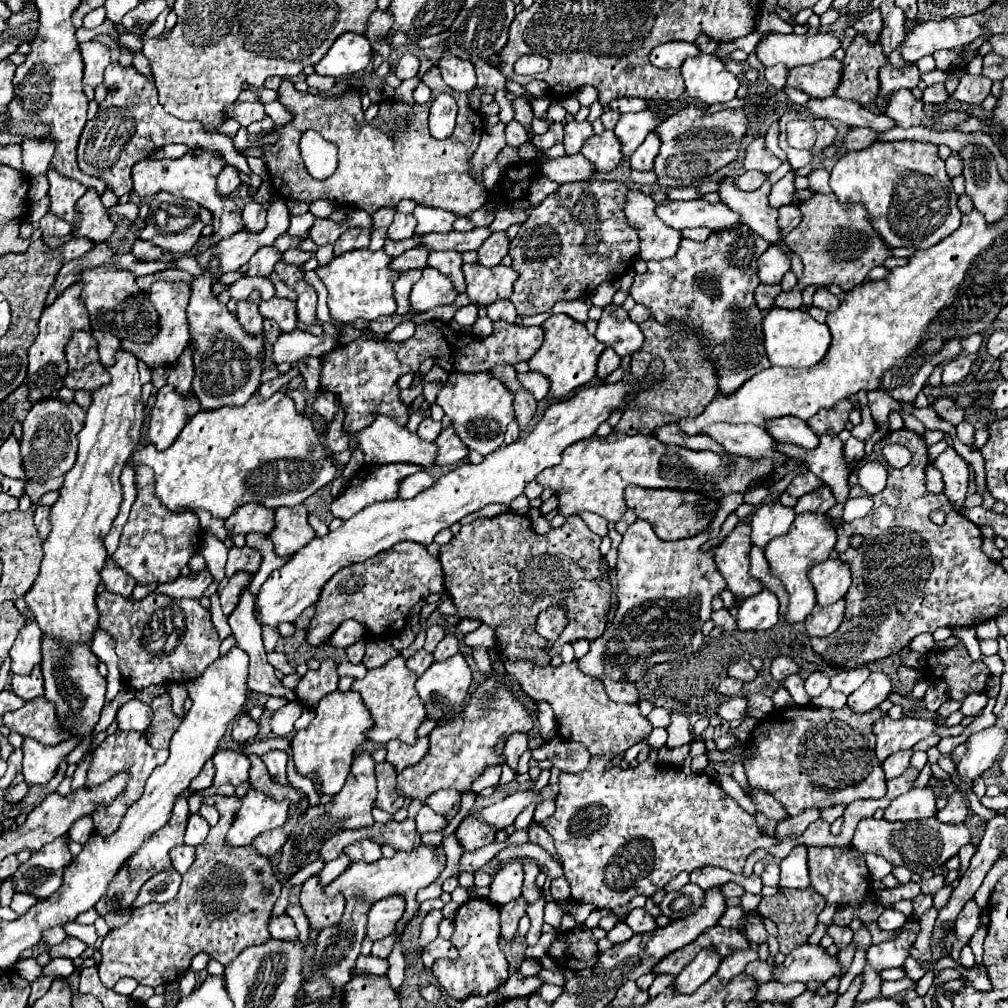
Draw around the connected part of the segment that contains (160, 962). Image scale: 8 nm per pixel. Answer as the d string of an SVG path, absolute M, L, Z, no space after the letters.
M206 795L202 803L214 805L220 821L210 829L206 843L196 847L196 861L182 875L178 895L162 905L152 903L132 909L130 921L104 937L100 947L102 963L98 965L104 987L112 989L122 977L132 977L140 985L150 987L168 985L190 969L192 957L200 951L228 965L242 949L270 939L268 919L282 885L264 855L256 853L250 845L232 847L226 843L226 833L240 809L240 799L236 795Z

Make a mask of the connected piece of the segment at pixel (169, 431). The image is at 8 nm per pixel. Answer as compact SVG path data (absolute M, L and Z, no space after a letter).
M164 385L162 389L158 389L156 405L148 415L148 431L144 437L146 443L156 445L156 449L160 451L168 449L188 423L188 417L196 415L198 411L200 405L194 395L182 397L170 385Z

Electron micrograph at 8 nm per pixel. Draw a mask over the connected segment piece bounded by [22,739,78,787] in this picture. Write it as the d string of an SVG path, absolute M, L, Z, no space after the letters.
M24 739L22 767L24 767L26 783L30 787L48 783L56 775L56 769L60 767L60 761L66 755L70 755L76 747L78 747L78 741L64 741L60 745L48 747L48 745L40 745L34 739Z

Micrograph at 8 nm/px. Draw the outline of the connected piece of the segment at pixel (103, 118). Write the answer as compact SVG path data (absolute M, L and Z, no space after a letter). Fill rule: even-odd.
M110 63L104 73L104 85L108 89L106 99L98 105L98 113L90 119L80 135L78 143L78 167L92 177L102 179L116 197L122 197L132 191L130 169L136 161L146 159L150 153L162 149L170 143L184 143L192 147L216 149L224 155L230 165L236 165L242 173L250 175L250 167L246 159L234 149L230 137L220 133L208 133L204 125L198 121L180 121L164 111L158 103L158 93L154 81L142 73L138 73L132 65L122 67L118 63ZM122 115L122 117L120 117ZM120 119L124 123L120 123Z

